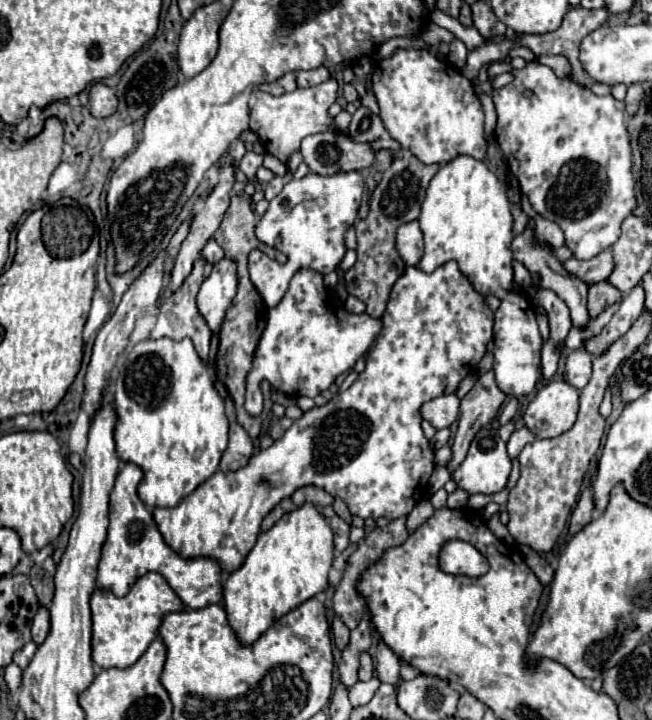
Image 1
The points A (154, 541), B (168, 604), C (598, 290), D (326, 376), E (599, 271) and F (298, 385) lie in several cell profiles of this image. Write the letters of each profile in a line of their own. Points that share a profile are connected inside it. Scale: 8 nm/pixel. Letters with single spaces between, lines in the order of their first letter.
A
B
C
D F
E

